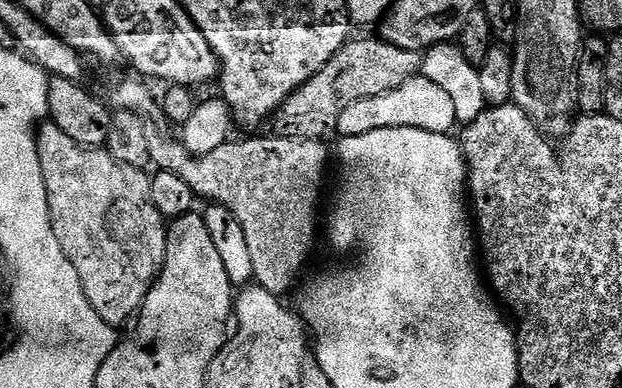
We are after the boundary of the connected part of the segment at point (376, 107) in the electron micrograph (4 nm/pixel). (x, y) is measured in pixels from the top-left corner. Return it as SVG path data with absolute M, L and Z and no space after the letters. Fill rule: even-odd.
M423 75L414 76L405 86L397 86L397 90L389 90L389 94L377 94L377 98L361 98L361 102L352 102L341 114L338 135L340 137L369 134L369 130L385 130L386 128L416 128L430 132L452 131L457 121L453 102L449 94L441 90L434 82Z

